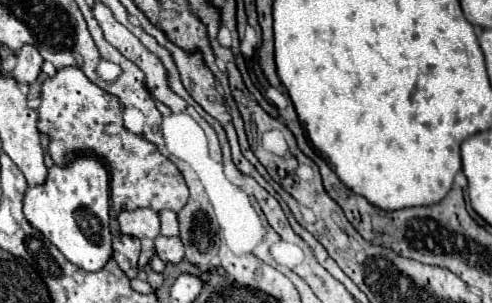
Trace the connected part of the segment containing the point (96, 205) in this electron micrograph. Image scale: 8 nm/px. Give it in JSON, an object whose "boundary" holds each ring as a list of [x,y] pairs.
{"boundary":[[[79,155],[67,165],[53,165],[41,185],[29,185],[23,199],[23,215],[41,231],[71,263],[85,271],[101,269],[111,257],[109,233],[109,173],[101,159]]]}

